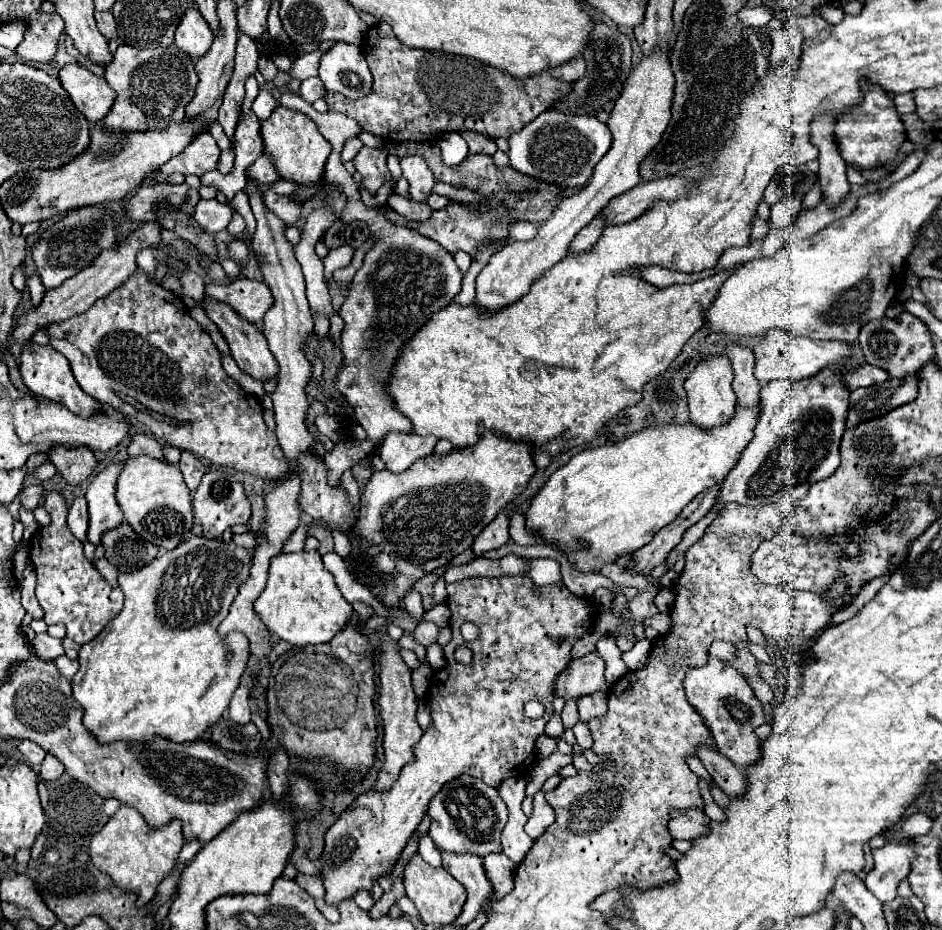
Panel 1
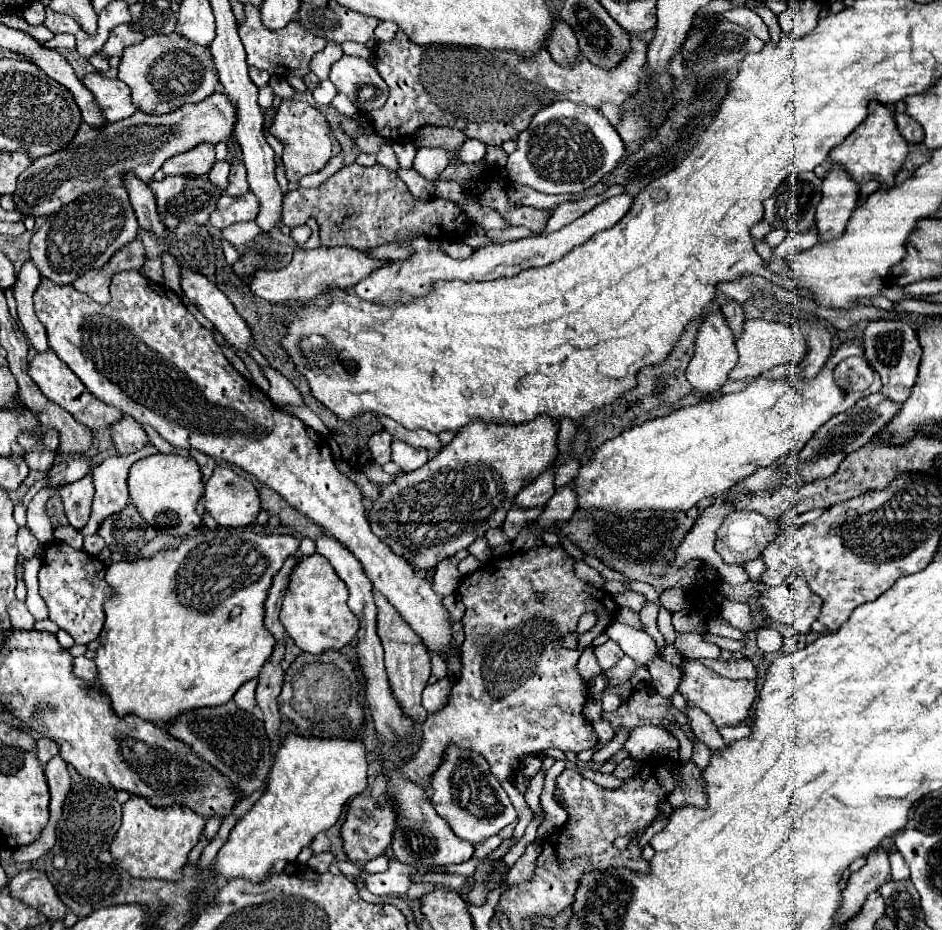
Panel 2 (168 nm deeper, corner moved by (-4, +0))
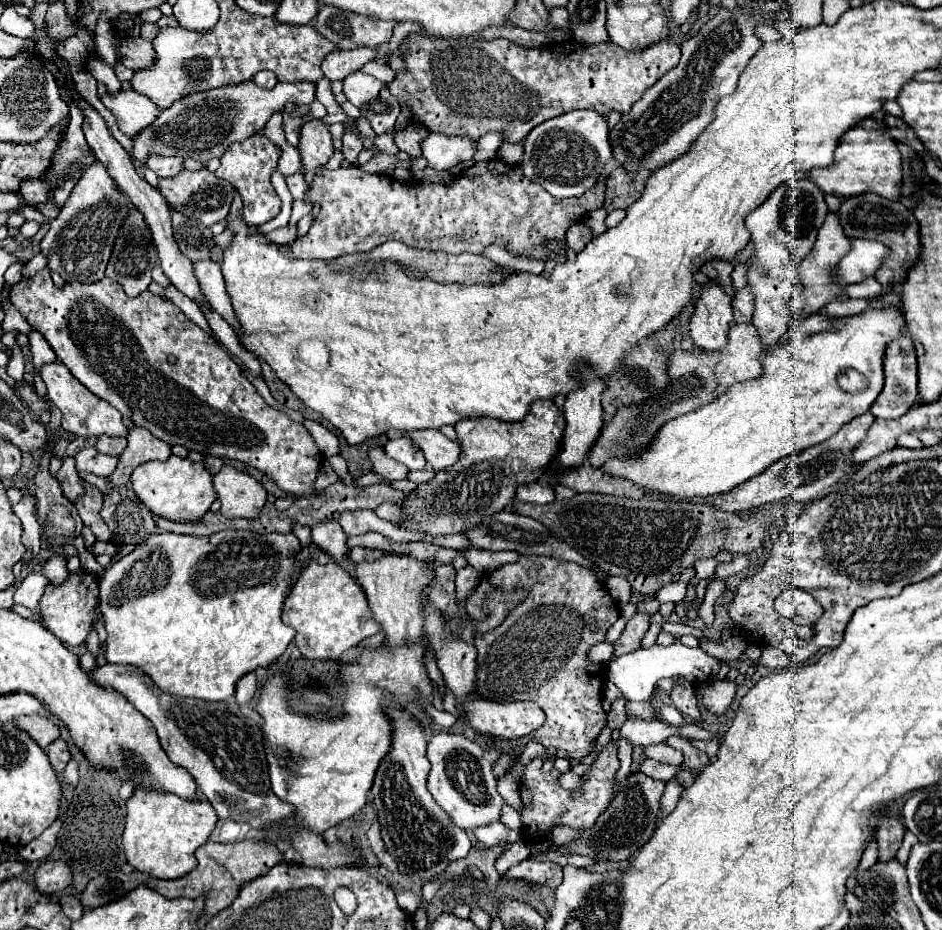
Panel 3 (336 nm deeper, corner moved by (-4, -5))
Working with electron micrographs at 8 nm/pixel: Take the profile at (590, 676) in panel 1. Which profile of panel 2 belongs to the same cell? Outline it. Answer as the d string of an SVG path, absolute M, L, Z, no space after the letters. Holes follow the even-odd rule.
M607 640L603 646L597 646L595 648L595 656L597 656L597 662L603 670L615 666L619 660L621 660L621 648L615 640Z

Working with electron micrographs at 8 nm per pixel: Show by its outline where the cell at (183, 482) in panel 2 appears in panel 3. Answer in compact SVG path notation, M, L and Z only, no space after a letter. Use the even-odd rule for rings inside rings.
M171 455L167 461L147 461L141 467L135 467L131 473L131 487L155 517L175 523L199 523L203 513L209 511L209 505L217 499L211 475L203 463L177 455Z

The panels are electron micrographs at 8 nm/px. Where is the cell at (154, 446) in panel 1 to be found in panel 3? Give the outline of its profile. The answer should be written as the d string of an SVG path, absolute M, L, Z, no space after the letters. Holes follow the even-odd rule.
M101 435L95 449L105 453L105 455L121 455L127 447L127 439L125 437L109 437L109 435Z

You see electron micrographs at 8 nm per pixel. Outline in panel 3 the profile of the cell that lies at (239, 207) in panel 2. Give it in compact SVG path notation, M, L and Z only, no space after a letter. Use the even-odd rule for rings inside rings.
M253 135L245 141L229 145L225 155L221 157L221 165L217 169L217 177L231 181L231 184L241 194L243 209L241 209L241 219L247 225L261 225L271 221L279 211L281 211L281 201L277 193L273 191L269 177L277 169L277 159L279 159L279 149L275 143L263 135Z

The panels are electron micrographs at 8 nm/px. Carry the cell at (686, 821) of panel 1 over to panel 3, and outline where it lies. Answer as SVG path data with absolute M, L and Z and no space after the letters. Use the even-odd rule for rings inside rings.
M669 737L667 739L667 745L679 749L683 753L683 763L681 763L681 769L679 773L675 775L675 781L679 781L679 785L685 789L687 785L691 785L699 775L701 771L709 765L709 757L705 753L701 753L699 749L691 747L689 739L685 737Z

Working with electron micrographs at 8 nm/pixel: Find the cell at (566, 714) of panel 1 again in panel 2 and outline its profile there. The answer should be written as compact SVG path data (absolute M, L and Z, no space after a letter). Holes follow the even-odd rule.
M593 644L585 646L581 650L581 658L579 658L579 664L577 664L577 670L579 670L579 674L585 682L591 682L597 674L601 674L601 668L597 664L597 658L593 656L593 650L595 650Z

